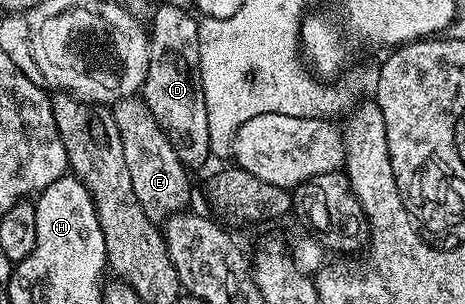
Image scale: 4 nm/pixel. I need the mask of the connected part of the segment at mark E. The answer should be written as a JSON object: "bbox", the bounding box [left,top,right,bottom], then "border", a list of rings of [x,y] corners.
{"bbox":[112,96,190,224],"border":[[[135,96],[121,98],[113,103],[112,109],[116,128],[120,128],[120,145],[124,147],[124,161],[128,163],[128,173],[132,179],[132,188],[136,191],[136,200],[140,200],[140,208],[144,208],[146,215],[156,224],[162,224],[172,215],[185,211],[190,206],[188,205],[190,180],[186,176],[187,167],[183,166],[180,156],[176,156],[172,144],[168,144],[168,136],[164,136],[160,124],[156,124],[156,116],[152,116],[148,104],[142,101],[141,97]]]}

